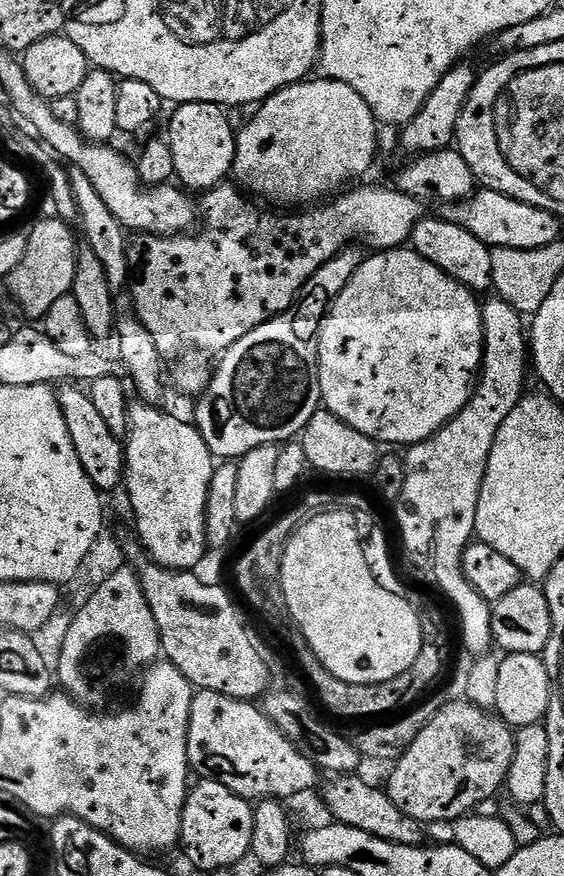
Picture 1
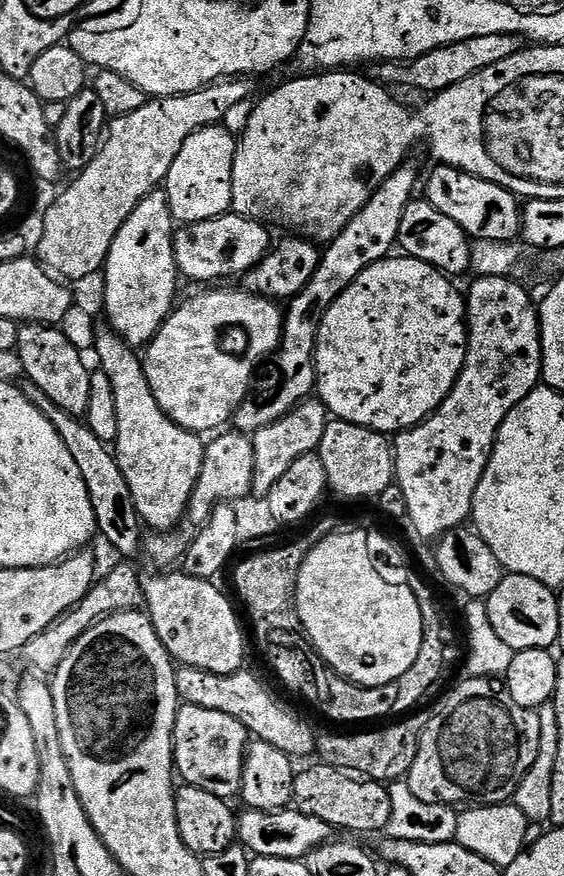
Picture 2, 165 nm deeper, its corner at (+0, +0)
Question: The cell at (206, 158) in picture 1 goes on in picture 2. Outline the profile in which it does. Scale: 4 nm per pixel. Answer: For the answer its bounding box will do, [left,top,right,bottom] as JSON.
[162,126,237,226]

